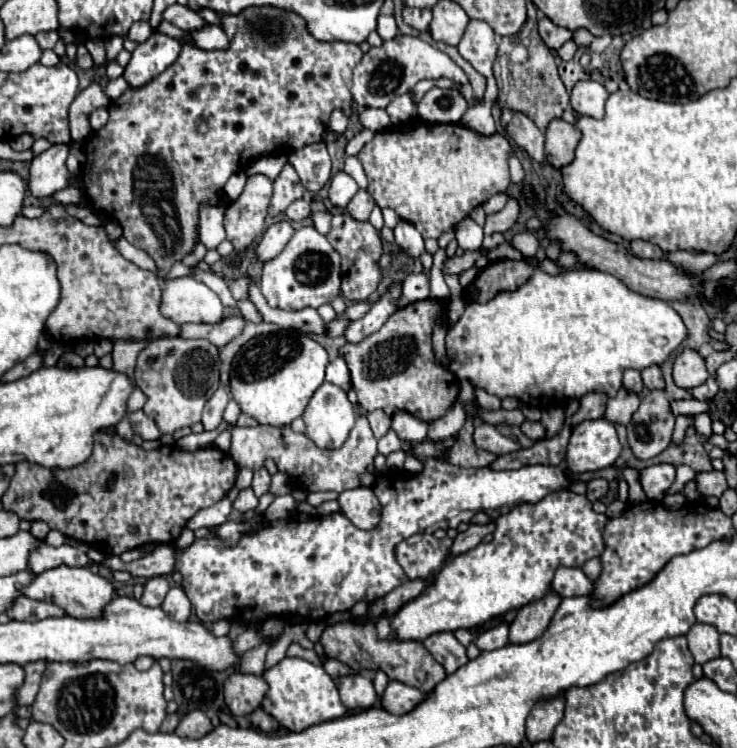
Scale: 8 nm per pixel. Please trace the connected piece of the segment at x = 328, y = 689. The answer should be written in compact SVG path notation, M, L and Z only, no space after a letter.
M283 658L277 666L263 672L267 676L269 690L263 698L263 710L271 714L281 726L291 732L301 732L313 724L341 718L347 714L345 704L339 698L339 690L333 678L317 664L311 664L303 658Z

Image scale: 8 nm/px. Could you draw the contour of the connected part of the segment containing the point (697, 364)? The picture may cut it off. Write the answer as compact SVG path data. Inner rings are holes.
M685 348L673 364L673 380L681 388L693 388L703 384L709 378L709 372L705 368L705 360L699 356L697 350Z

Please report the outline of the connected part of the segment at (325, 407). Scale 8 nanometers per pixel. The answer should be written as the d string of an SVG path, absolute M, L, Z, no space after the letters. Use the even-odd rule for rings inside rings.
M323 382L323 386L319 386L307 404L303 422L307 426L305 434L319 448L339 448L355 424L353 404L347 400L345 390Z

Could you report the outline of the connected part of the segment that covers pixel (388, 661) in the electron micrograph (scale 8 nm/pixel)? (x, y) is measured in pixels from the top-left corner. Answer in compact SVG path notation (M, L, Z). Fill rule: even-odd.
M349 620L349 622L339 622L333 626L327 626L321 636L321 644L325 648L327 658L335 658L353 670L383 670L389 680L399 680L403 684L415 686L417 690L423 690L423 694L429 694L447 676L443 666L435 662L435 658L429 654L429 650L421 642L381 640L377 636L375 624L369 620L363 620L363 622ZM415 670L423 670L427 674L427 678L423 682L419 682L415 678Z

